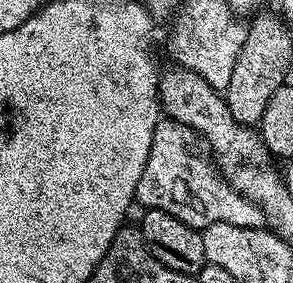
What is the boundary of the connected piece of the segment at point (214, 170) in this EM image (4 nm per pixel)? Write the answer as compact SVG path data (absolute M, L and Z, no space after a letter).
M159 117L156 132L152 132L152 148L148 148L148 164L144 164L140 184L136 184L135 199L144 204L147 210L168 212L168 216L184 220L184 224L188 224L193 230L203 231L217 222L236 224L240 228L263 229L266 226L266 218L262 215L261 208L245 198L236 188L232 188L232 184L217 165L205 153L202 155L198 151L198 145L200 146L200 139L192 128L188 128L188 124L180 124L174 118Z

